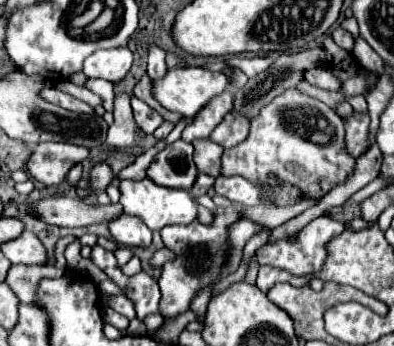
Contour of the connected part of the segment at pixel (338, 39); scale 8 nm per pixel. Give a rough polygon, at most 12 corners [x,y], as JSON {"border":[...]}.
{"border":[[342,27],[332,31],[332,39],[344,51],[354,47],[352,35]]}

